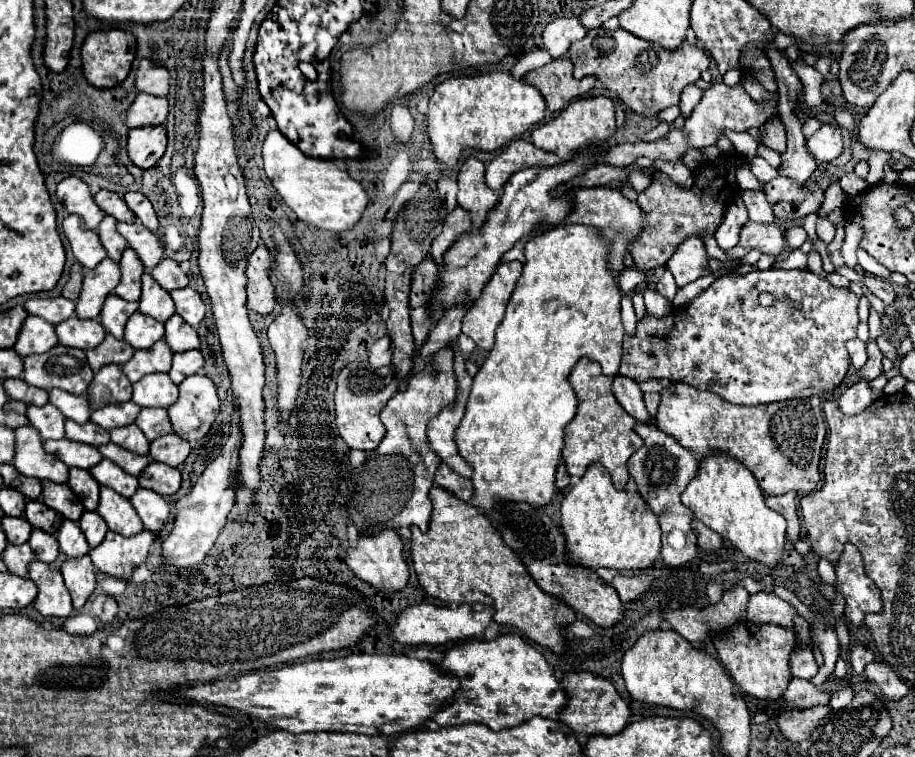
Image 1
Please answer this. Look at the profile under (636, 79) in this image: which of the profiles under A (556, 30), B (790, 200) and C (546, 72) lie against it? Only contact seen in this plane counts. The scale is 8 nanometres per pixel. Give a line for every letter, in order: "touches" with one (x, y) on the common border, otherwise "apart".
A: touches (574, 41)
B: apart
C: touches (572, 68)

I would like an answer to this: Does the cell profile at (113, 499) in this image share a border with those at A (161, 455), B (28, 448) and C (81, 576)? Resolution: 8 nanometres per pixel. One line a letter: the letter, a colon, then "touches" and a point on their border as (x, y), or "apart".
A: apart
B: apart
C: apart

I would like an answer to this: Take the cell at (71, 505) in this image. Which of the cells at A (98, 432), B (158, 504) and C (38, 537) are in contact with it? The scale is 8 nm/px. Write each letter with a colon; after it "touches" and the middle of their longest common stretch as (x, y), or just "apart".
A: apart
B: apart
C: apart

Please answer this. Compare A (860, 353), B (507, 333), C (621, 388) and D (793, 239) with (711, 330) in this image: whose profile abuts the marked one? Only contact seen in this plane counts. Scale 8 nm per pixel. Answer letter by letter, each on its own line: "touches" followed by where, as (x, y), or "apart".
A: touches (847, 350)
B: touches (622, 354)
C: touches (629, 377)
D: apart

